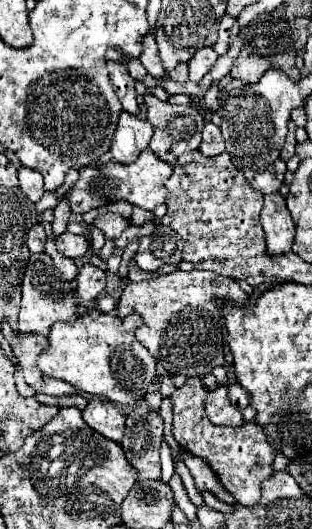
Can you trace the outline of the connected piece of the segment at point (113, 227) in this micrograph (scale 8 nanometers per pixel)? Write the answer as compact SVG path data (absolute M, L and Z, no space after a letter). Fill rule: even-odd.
M104 214L94 220L94 226L100 228L106 238L118 238L130 226L130 220L120 214Z

